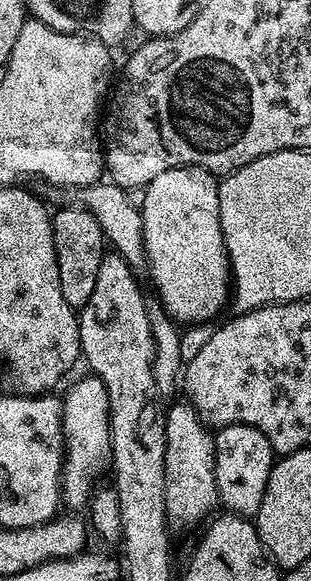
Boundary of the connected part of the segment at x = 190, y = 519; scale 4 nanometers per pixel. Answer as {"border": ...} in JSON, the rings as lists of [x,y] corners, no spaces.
{"border":[[[181,402],[181,404],[167,405],[166,411],[163,413],[162,419],[164,421],[164,437],[166,438],[166,458],[164,459],[164,469],[166,470],[166,510],[168,511],[169,521],[176,522],[180,520],[180,524],[184,528],[188,528],[191,524],[196,524],[207,521],[209,517],[217,511],[220,504],[220,495],[218,494],[218,486],[216,485],[216,438],[215,435],[210,431],[207,424],[201,420],[198,413],[192,409],[191,404],[187,402]]]}

